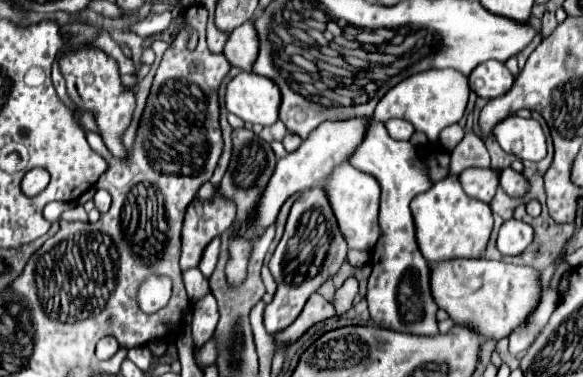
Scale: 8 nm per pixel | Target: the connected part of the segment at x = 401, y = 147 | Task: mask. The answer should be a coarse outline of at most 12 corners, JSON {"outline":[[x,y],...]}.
{"outline":[[377,120],[349,164],[381,186],[371,320],[435,336],[409,202],[431,188],[411,142]]}

